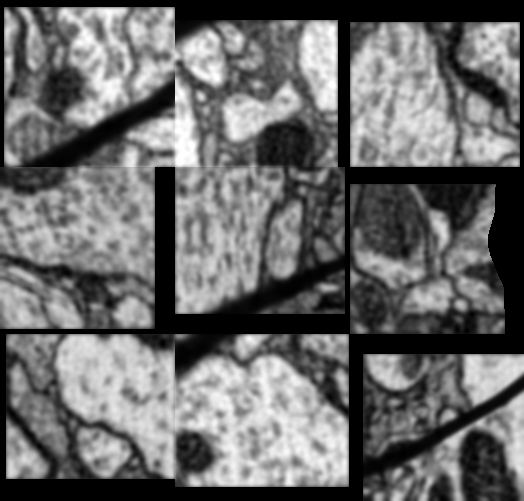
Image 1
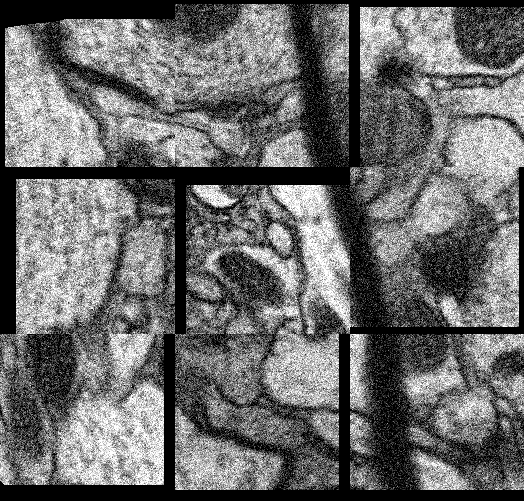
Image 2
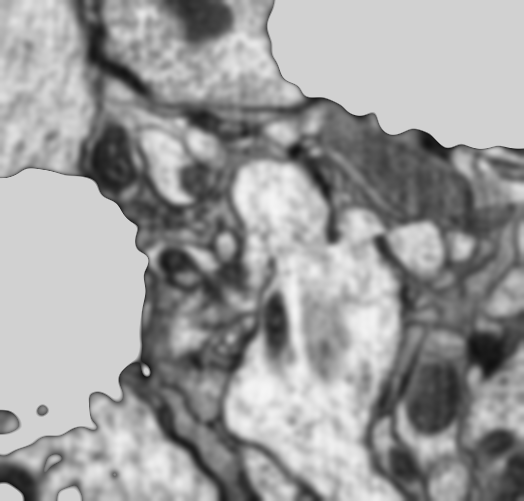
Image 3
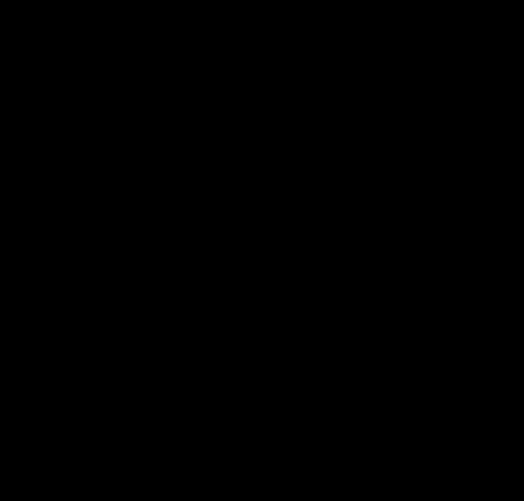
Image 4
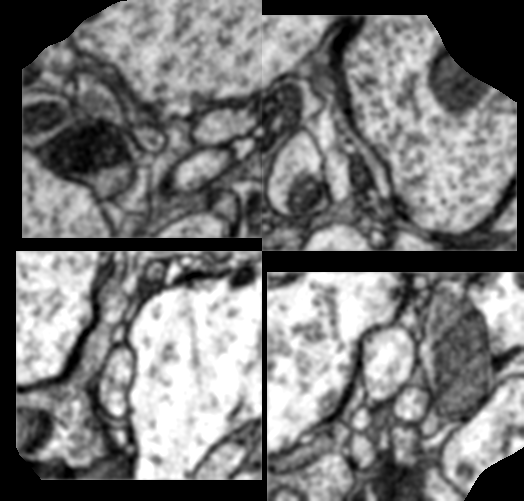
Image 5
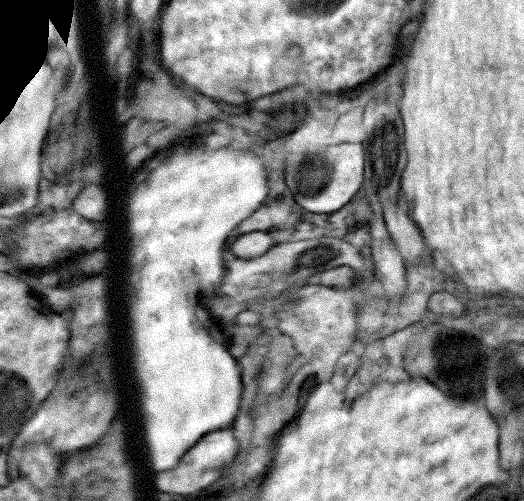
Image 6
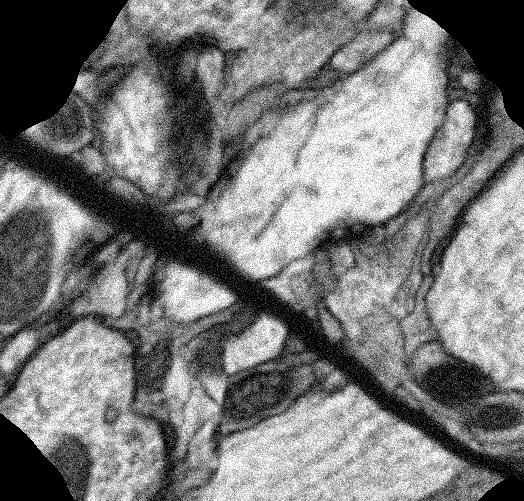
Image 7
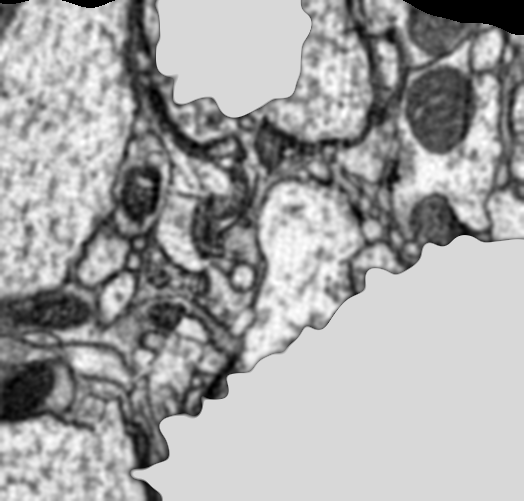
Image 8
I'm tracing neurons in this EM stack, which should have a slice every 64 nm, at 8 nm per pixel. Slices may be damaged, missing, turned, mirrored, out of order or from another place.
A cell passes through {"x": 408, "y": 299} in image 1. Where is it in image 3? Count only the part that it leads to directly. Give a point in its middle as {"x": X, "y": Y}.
{"x": 448, "y": 486}

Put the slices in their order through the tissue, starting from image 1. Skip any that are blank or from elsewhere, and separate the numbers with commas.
1, 2, 3, 5, 6, 7, 8

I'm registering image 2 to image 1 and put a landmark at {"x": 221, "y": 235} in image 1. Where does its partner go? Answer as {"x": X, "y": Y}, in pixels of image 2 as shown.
{"x": 53, "y": 271}

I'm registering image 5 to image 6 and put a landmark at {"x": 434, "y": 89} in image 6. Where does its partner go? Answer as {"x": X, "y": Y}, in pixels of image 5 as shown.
{"x": 289, "y": 26}

